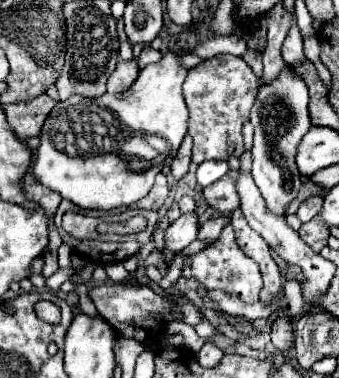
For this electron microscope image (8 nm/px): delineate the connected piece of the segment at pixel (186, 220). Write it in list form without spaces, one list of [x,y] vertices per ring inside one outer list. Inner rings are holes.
[[[184,213],[180,215],[168,229],[166,229],[166,251],[168,257],[172,257],[174,253],[180,253],[184,247],[188,247],[192,241],[198,239],[198,231],[200,231],[200,221],[198,221],[198,213]]]

